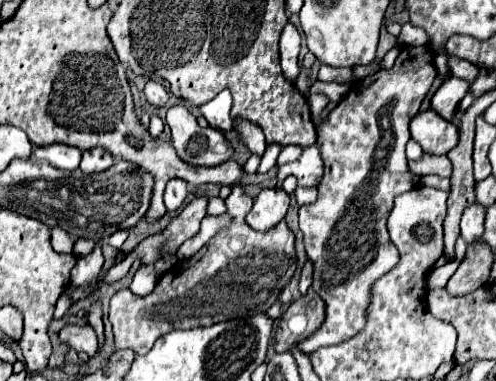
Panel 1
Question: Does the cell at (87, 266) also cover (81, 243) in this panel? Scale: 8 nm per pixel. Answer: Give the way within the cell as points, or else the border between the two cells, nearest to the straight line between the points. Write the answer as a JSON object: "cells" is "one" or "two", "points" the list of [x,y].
{"cells":"two","points":[[77,257],[87,257],[95,249],[96,242]]}

